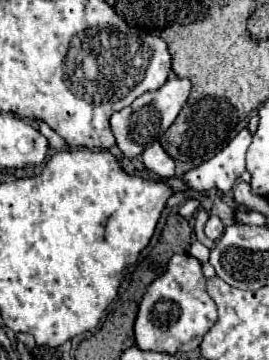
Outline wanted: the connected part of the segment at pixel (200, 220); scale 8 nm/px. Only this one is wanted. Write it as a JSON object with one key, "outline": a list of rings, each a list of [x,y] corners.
{"outline":[[[201,209],[196,213],[195,216],[198,216],[196,217],[194,226],[194,234],[197,240],[208,247],[208,249],[214,249],[214,245],[216,245],[216,243],[214,243],[214,241],[210,241],[210,239],[208,239],[208,237],[206,237],[204,234],[204,227],[209,218],[209,214],[204,209]]]}

